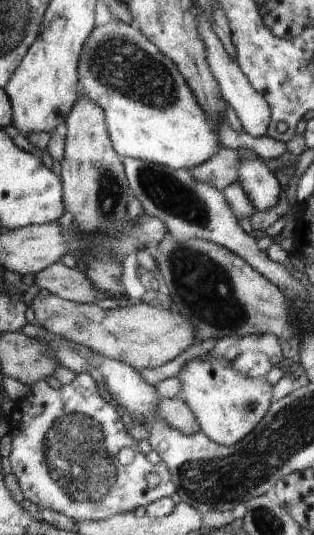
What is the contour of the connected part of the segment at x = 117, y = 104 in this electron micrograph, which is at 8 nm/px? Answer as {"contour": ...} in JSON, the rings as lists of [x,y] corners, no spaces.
{"contour":[[[113,19],[96,26],[83,44],[78,62],[79,94],[87,94],[105,113],[106,127],[115,152],[121,159],[133,157],[172,169],[202,165],[221,148],[218,132],[208,121],[191,87],[177,65],[163,54],[139,29]]]}

